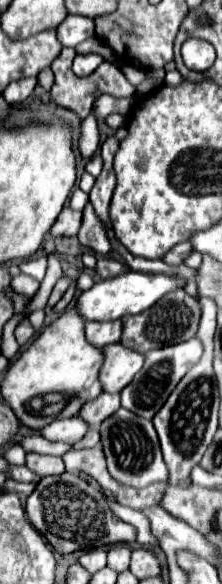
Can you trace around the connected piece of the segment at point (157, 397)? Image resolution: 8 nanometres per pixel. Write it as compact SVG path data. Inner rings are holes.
M193 336L191 340L181 342L181 344L173 344L173 346L159 348L159 350L149 350L145 354L143 368L135 374L133 382L129 382L121 390L121 406L135 412L137 416L151 420L159 412L159 408L165 404L167 396L173 392L173 388L179 384L179 380L199 362L201 354L203 354L203 344L197 336Z

